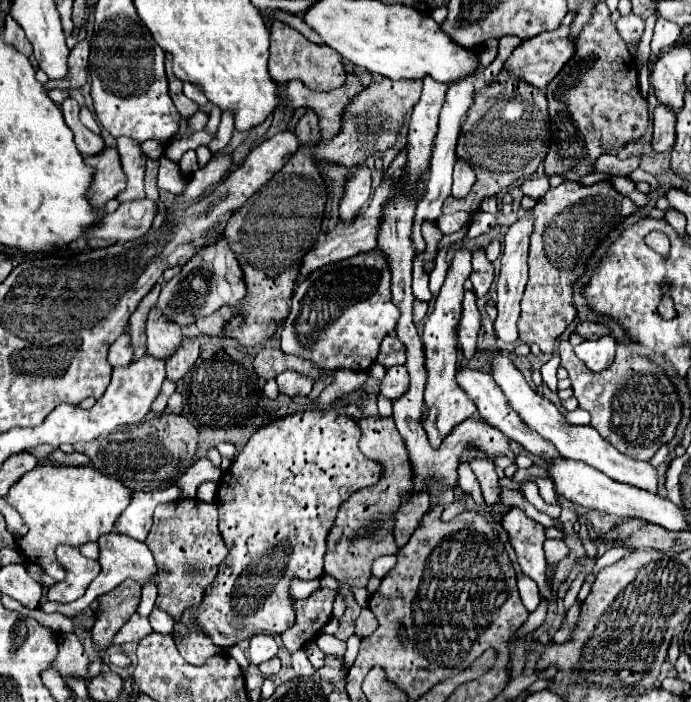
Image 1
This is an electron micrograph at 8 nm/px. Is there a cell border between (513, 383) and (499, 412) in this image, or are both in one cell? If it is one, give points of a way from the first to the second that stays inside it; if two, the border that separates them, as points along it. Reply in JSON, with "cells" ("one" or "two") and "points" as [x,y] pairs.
{"cells":"two","points":[[491,373],[497,387],[504,391],[509,407],[512,407],[513,411],[516,411],[517,415],[520,415],[520,418],[534,431]]}

